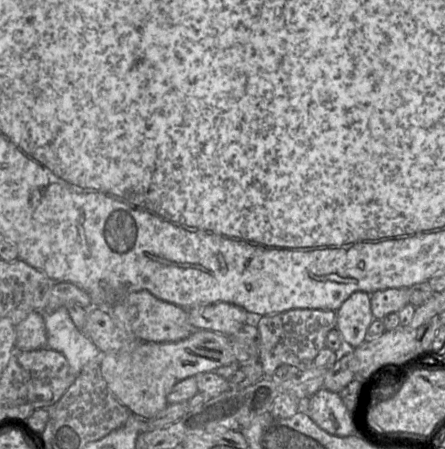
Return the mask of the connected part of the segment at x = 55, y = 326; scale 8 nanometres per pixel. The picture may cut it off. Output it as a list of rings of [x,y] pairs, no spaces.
[[[65,306],[49,314],[43,314],[43,319],[47,347],[64,355],[74,375],[78,376],[89,361],[105,354],[75,326]]]

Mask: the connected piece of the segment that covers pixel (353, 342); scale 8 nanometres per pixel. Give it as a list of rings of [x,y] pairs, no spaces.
[[[363,291],[354,292],[336,311],[336,328],[348,348],[358,347],[367,339],[367,330],[374,320],[370,297]]]

